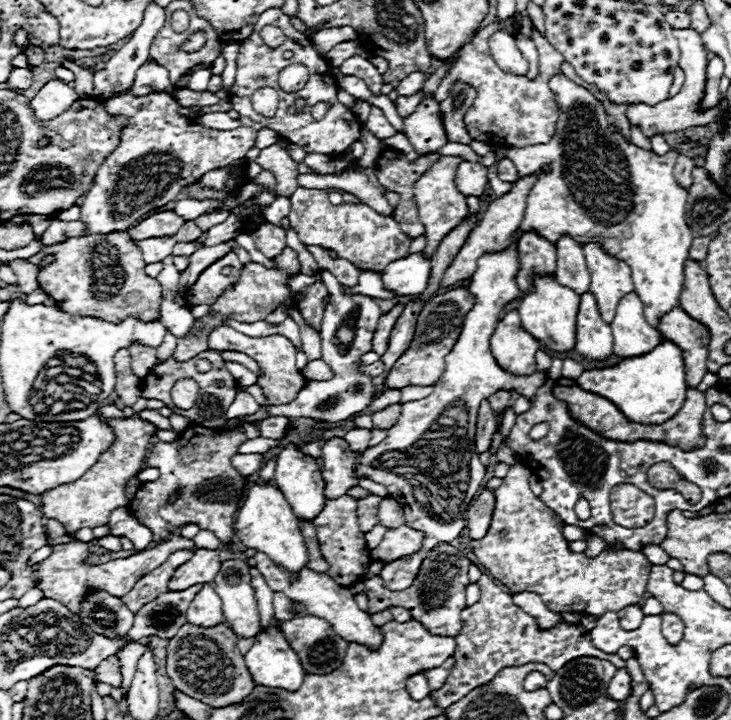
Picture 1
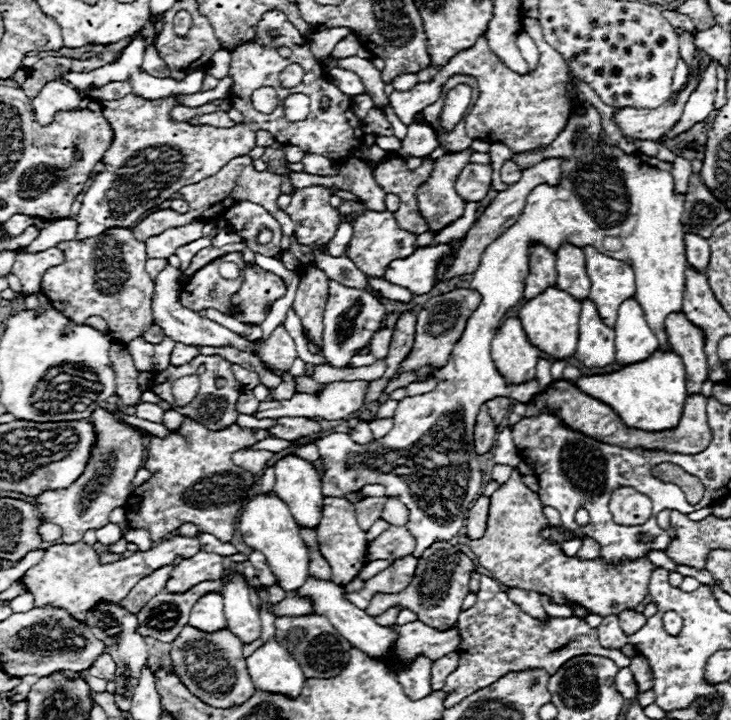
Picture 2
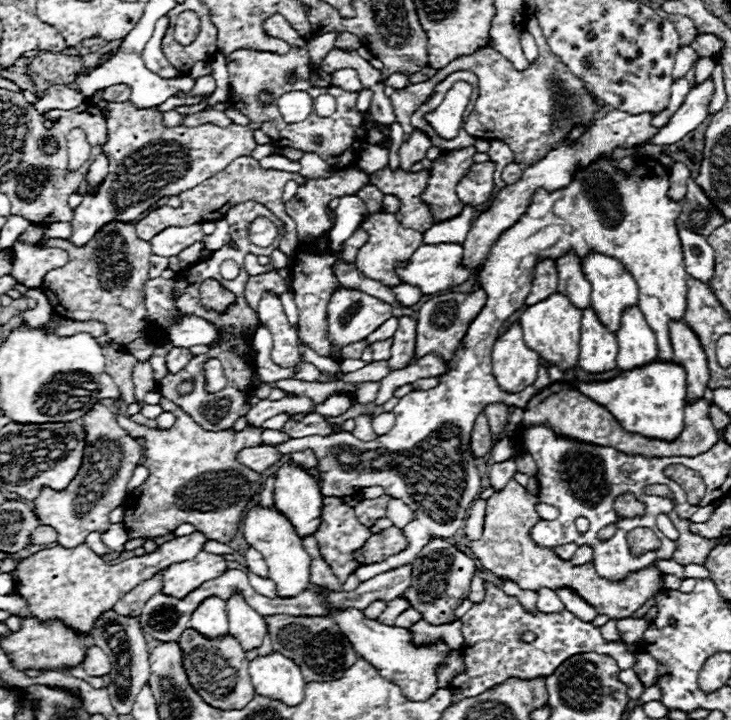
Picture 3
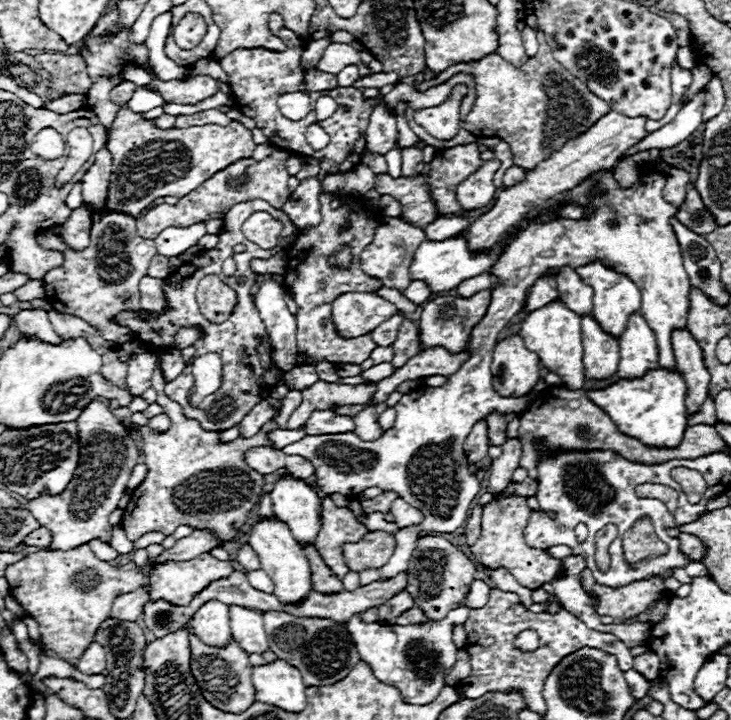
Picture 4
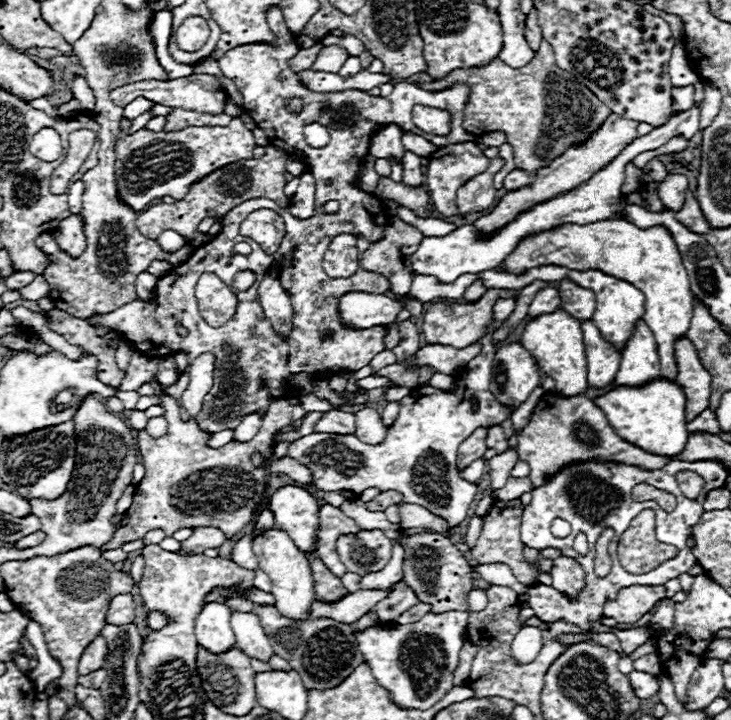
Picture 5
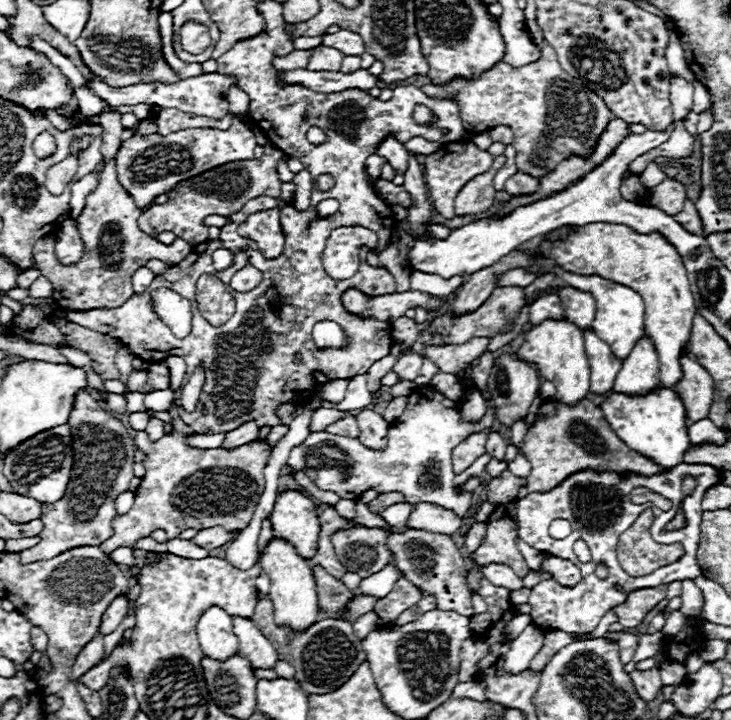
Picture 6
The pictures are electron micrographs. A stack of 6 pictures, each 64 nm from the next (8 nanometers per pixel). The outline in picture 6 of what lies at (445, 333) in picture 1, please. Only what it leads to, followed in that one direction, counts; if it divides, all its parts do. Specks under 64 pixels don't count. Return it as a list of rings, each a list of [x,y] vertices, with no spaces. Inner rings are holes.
[[[504,286],[504,288],[496,288],[496,292],[490,296],[490,300],[486,300],[486,304],[482,304],[482,308],[478,308],[478,312],[460,316],[460,318],[452,318],[450,314],[442,314],[436,316],[430,324],[430,330],[436,334],[446,332],[446,342],[448,344],[464,344],[466,340],[474,338],[474,336],[496,336],[496,334],[504,334],[508,330],[512,330],[514,320],[518,318],[520,310],[526,306],[526,292],[520,286]]]

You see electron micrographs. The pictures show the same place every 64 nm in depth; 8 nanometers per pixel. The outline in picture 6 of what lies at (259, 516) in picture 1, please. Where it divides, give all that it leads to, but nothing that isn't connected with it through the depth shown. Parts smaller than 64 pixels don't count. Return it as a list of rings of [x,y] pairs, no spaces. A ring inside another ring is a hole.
[[[272,540],[262,556],[262,570],[270,576],[270,600],[274,604],[274,622],[278,626],[286,626],[292,632],[302,632],[310,628],[318,620],[318,590],[312,570],[306,560],[296,554],[292,544],[284,540]]]

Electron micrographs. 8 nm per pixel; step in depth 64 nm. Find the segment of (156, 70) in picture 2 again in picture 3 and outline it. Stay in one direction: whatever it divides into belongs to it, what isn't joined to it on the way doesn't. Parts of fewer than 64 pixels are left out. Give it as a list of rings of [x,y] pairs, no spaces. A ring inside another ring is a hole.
[[[162,16],[158,22],[156,22],[156,28],[154,28],[154,34],[152,38],[148,40],[146,48],[144,48],[144,64],[154,72],[158,74],[160,78],[178,78],[178,70],[166,60],[164,52],[162,52],[162,38],[168,30],[168,24],[170,24],[170,18],[168,16]]]

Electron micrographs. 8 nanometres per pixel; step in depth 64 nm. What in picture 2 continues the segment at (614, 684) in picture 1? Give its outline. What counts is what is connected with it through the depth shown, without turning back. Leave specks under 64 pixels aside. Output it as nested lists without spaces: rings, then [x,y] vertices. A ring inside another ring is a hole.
[[[622,668],[618,672],[616,684],[618,684],[618,692],[622,692],[622,696],[626,696],[626,698],[638,696],[638,686],[636,686],[636,680],[634,680],[634,674],[630,672],[630,668]]]

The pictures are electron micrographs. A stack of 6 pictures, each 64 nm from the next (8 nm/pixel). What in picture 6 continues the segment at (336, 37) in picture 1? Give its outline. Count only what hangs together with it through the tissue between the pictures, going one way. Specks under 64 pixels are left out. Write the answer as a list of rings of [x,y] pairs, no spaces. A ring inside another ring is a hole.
[[[294,50],[286,56],[276,56],[274,58],[274,68],[276,70],[298,70],[298,68],[306,68],[308,58],[310,58],[312,50]]]

